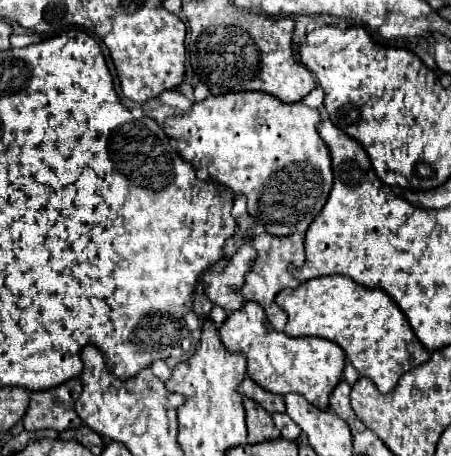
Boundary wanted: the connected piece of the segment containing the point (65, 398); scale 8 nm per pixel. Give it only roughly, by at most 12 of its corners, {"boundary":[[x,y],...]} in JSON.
{"boundary":[[80,378],[32,392],[26,430],[80,428]]}

